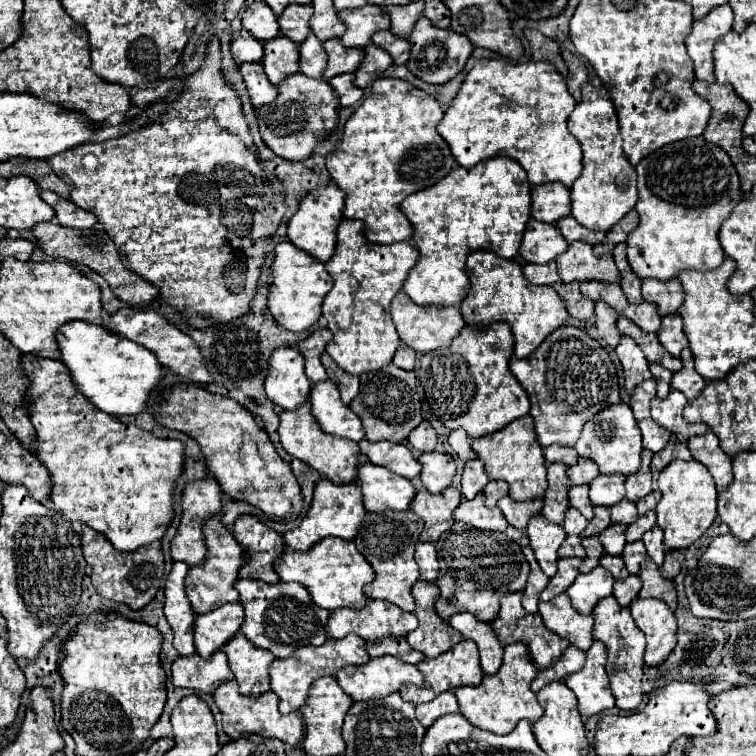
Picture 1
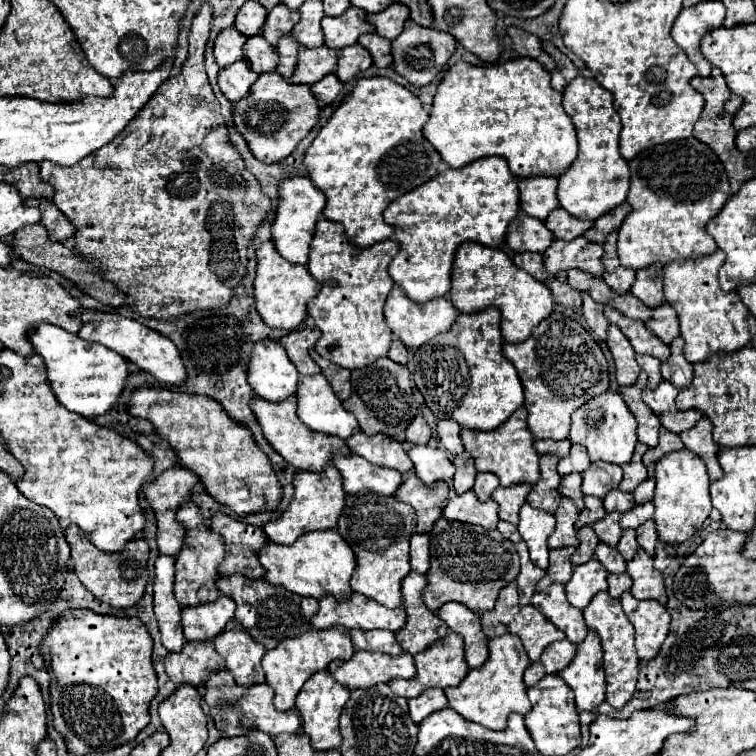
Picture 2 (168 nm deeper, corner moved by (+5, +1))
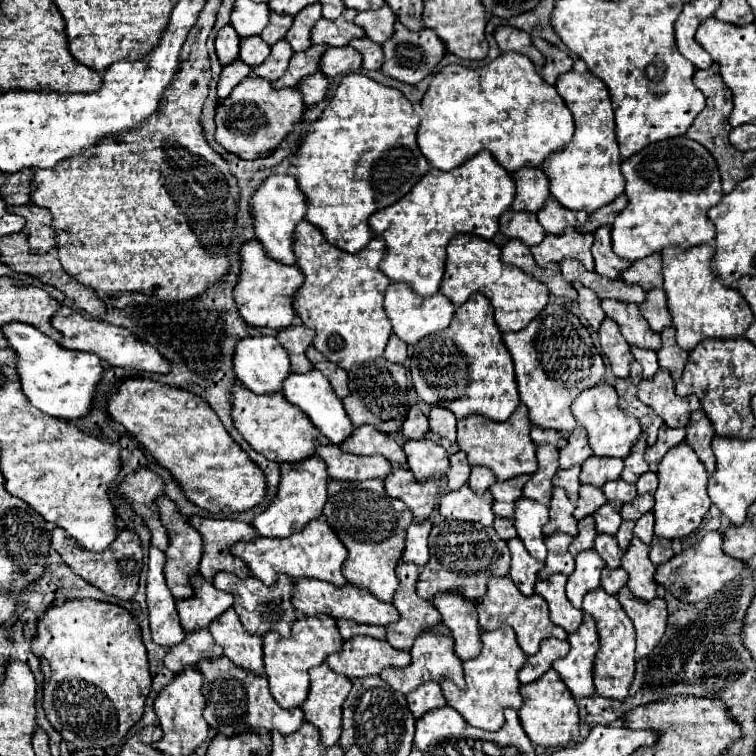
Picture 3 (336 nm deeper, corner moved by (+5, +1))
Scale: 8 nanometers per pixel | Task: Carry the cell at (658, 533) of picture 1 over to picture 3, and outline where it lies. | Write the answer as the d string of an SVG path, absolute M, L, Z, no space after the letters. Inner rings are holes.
M653 512L643 514L643 516L637 520L633 532L635 532L635 536L637 536L643 544L651 546L651 540L653 540Z

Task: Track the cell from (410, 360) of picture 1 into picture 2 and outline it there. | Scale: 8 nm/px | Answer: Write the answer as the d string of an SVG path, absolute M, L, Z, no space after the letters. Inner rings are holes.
M393 340L387 356L389 356L393 362L397 362L397 364L407 364L407 348L403 346L401 340Z

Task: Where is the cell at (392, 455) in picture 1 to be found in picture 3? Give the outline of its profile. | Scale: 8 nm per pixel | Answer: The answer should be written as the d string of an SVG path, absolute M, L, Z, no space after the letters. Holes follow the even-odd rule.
M367 424L361 428L355 428L353 434L343 444L339 444L339 448L343 452L363 454L363 456L383 454L391 464L397 464L397 466L407 464L403 448L389 434L383 434L383 432L379 432Z

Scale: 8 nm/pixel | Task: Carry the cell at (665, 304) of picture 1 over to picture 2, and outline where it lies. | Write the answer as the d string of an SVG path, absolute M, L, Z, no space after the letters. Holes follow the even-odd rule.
M655 264L655 268L645 268L637 272L637 280L631 286L631 294L637 296L645 306L657 308L665 302L663 298L663 266Z

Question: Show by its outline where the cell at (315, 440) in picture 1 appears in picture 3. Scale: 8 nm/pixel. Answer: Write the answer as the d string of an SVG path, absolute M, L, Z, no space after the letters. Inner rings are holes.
M235 384L231 392L231 418L237 432L249 442L249 446L273 462L303 460L313 454L319 444L317 428L301 408L285 400L283 392L255 394L249 388Z

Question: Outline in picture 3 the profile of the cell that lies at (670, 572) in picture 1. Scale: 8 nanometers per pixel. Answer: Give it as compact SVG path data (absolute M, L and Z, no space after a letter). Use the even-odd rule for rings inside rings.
M653 536L653 544L649 548L649 558L651 562L657 566L657 564L663 564L667 560L673 558L673 550L671 550L671 540L665 540L665 538L659 538L659 536Z

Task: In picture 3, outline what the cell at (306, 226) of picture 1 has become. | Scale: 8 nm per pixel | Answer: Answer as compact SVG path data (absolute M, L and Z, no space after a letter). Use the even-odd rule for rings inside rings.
M285 174L267 176L255 194L249 200L249 212L255 226L255 238L261 242L265 254L281 264L295 264L295 256L291 254L291 242L297 222L303 220L307 210L307 200L303 198L297 180Z

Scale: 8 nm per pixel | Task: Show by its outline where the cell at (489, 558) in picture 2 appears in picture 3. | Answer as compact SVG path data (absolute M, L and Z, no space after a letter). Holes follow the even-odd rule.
M443 520L435 524L429 534L431 560L421 568L417 580L417 594L431 600L437 592L457 592L469 600L485 596L491 576L507 576L509 572L509 548L507 542L497 536L493 528L475 522Z

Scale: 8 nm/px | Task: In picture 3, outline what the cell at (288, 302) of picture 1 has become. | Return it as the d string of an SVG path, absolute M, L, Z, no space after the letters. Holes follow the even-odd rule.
M247 240L241 250L241 274L235 284L235 304L241 318L255 328L287 328L293 324L295 310L291 308L293 294L303 284L303 274L297 266L283 266L271 260L257 240Z

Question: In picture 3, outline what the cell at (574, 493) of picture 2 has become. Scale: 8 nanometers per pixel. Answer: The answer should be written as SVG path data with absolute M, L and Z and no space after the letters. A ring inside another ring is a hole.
M571 466L567 470L557 470L557 474L553 476L553 486L561 486L565 488L567 496L573 498L573 502L577 500L577 490L579 490L579 466Z

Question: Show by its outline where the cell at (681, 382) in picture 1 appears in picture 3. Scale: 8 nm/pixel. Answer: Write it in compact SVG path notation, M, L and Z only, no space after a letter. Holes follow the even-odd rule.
M673 326L663 328L661 338L663 338L663 344L661 344L661 348L657 350L659 366L663 366L663 368L667 368L669 372L673 372L671 376L673 376L673 380L677 382L679 376L683 374L683 368L685 368L685 362L687 362L687 352L677 346L677 342L675 342L675 328L673 328Z

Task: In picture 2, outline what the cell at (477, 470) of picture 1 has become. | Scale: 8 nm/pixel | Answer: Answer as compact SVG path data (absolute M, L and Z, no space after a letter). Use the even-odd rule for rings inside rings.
M469 456L459 458L459 462L455 462L455 468L457 468L457 472L455 472L455 492L465 494L467 490L473 488L477 470L475 470L473 460Z

